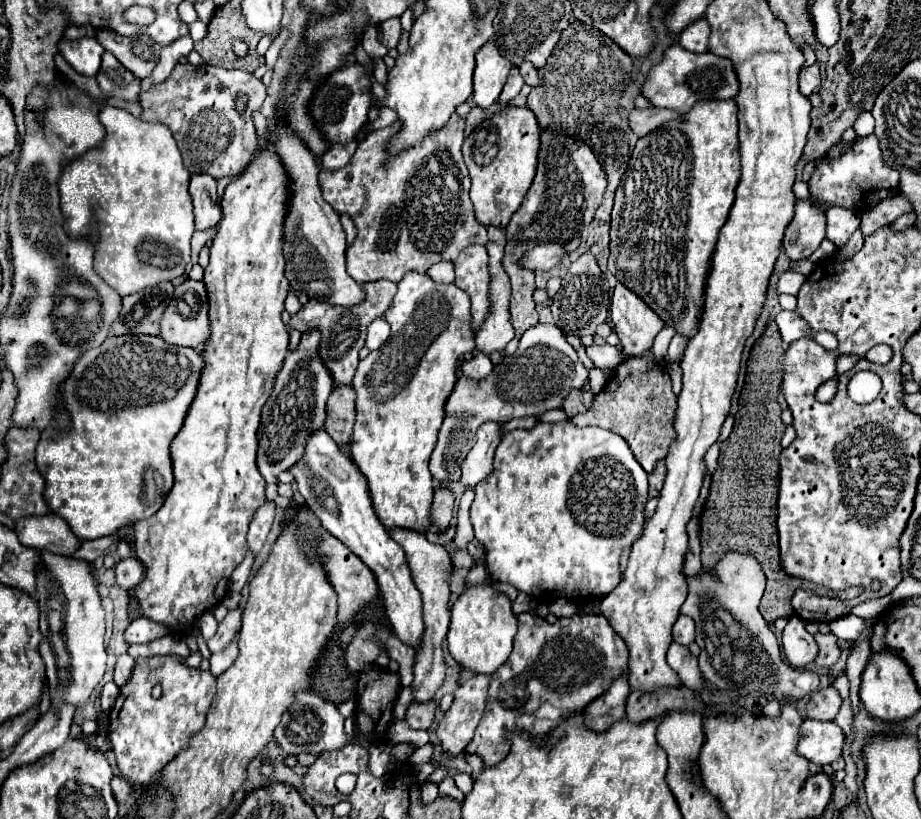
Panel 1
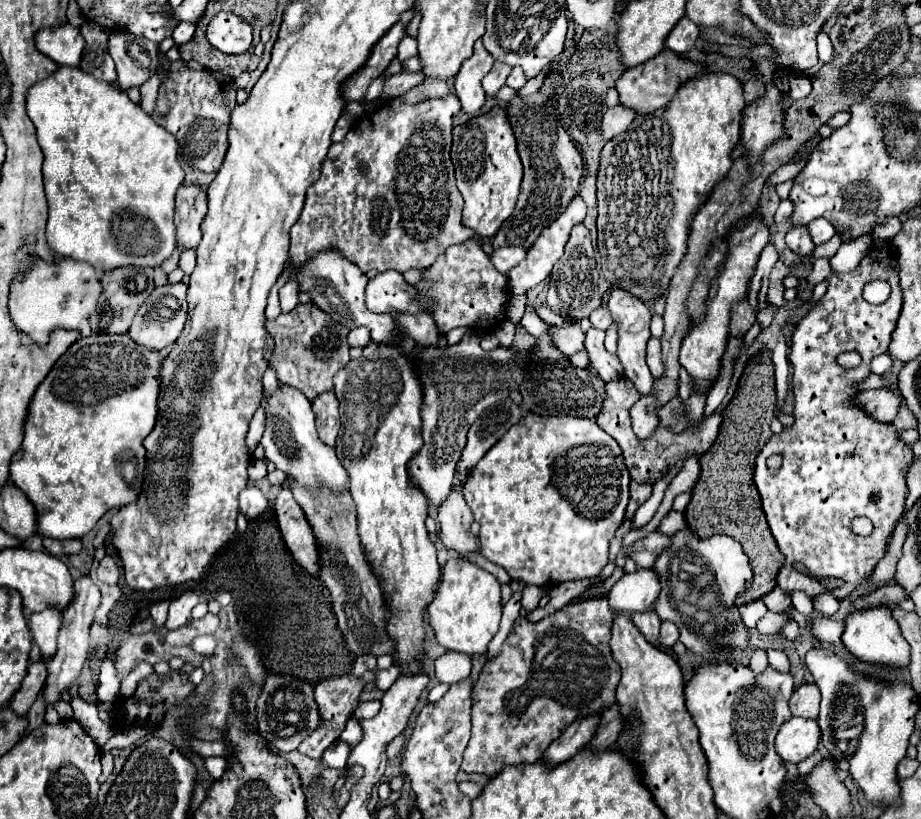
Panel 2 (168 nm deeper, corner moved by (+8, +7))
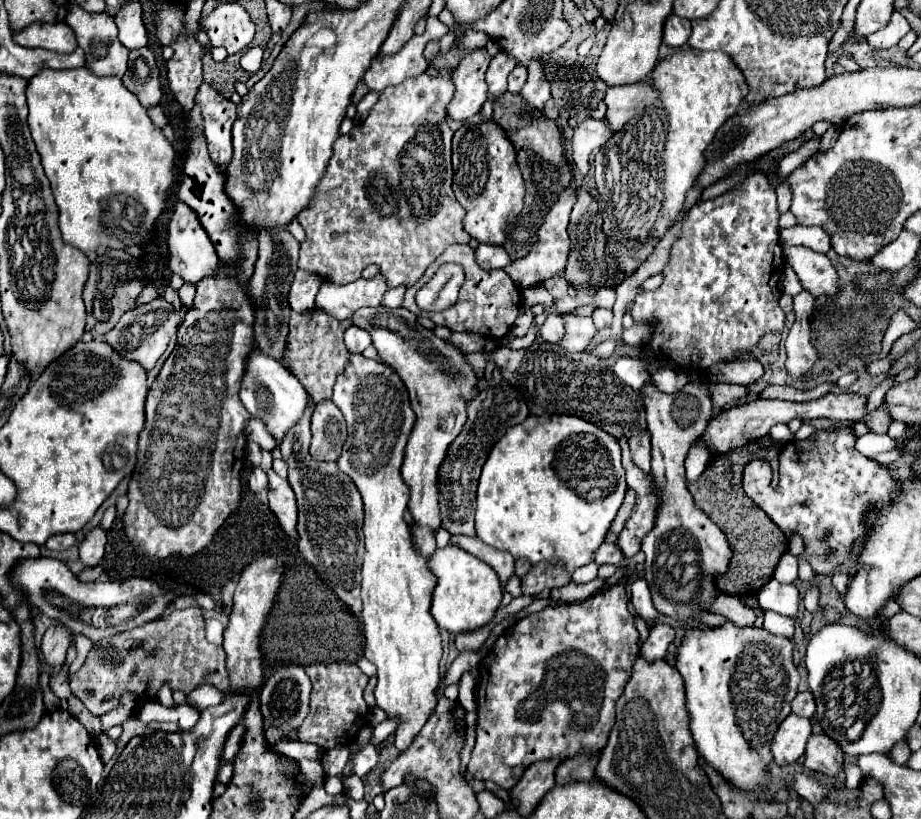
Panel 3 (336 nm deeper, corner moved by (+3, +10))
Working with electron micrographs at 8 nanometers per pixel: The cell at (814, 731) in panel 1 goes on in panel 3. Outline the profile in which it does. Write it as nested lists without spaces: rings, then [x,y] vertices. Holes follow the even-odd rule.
[[[789,714],[773,736],[771,742],[773,762],[777,766],[787,766],[797,762],[797,758],[803,756],[805,752],[805,744],[809,736],[811,736],[811,722],[807,718]]]

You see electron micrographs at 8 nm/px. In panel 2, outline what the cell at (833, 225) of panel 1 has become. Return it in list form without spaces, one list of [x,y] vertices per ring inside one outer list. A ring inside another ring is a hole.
[[[818,217],[818,219],[814,219],[812,223],[808,223],[808,231],[810,231],[810,235],[812,235],[814,245],[822,245],[822,243],[830,241],[830,239],[836,235],[834,225],[832,225],[828,219],[824,219],[824,217]]]

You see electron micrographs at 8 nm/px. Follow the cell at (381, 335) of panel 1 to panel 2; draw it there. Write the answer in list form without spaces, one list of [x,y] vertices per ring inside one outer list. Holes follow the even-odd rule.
[[[354,327],[348,335],[350,347],[366,347],[370,343],[370,331],[368,327]]]

